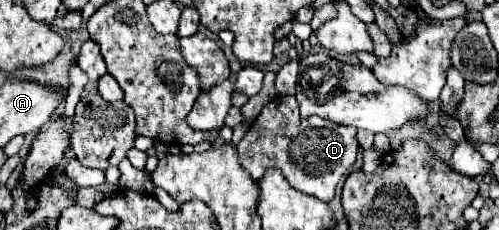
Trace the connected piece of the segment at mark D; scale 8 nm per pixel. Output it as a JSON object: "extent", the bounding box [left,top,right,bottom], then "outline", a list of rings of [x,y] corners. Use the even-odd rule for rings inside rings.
{"extent":[237,95,359,202],"outline":[[[286,95],[275,98],[261,110],[255,124],[237,144],[237,150],[241,166],[251,174],[253,180],[259,180],[267,168],[279,168],[293,188],[323,202],[331,202],[339,180],[357,162],[359,144],[357,128],[339,126],[319,116],[311,116],[301,122],[295,96]]]}

